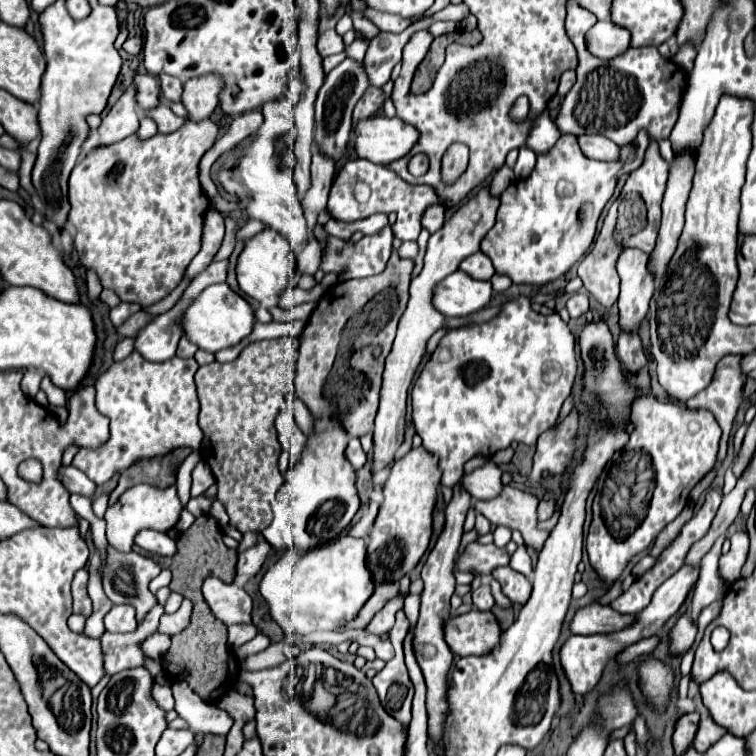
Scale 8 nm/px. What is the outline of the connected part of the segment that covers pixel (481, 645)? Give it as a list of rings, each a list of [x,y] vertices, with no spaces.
[[[471,609],[445,623],[445,641],[459,657],[487,655],[499,645],[501,633],[501,625],[491,611]]]

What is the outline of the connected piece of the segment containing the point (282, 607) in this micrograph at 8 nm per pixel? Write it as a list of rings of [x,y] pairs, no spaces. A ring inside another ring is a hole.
[[[349,535],[337,537],[319,549],[297,553],[289,549],[261,581],[261,595],[269,603],[273,619],[289,631],[309,635],[313,631],[337,631],[355,621],[363,603],[373,595],[375,579],[367,567],[367,545]]]

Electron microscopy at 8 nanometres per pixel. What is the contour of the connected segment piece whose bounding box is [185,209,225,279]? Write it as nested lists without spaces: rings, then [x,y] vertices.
[[[213,209],[205,217],[205,227],[203,227],[203,247],[187,267],[185,277],[195,279],[199,273],[205,271],[205,267],[215,259],[221,243],[225,237],[225,223],[223,223],[223,213]]]

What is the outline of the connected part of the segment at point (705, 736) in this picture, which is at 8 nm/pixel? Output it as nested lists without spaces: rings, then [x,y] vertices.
[[[703,709],[701,711],[701,721],[699,721],[699,731],[697,731],[697,737],[693,741],[693,747],[703,753],[703,751],[707,751],[707,747],[715,745],[725,733],[727,733],[727,729],[717,727],[717,723],[711,719],[709,711]]]

